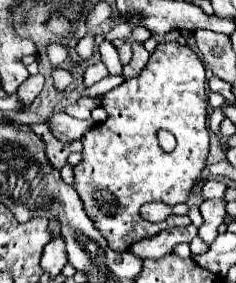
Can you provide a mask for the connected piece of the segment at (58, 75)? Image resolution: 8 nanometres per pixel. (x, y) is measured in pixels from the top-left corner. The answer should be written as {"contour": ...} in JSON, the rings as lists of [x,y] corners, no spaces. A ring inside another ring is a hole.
{"contour":[[[52,68],[52,77],[57,91],[64,91],[73,80],[70,71],[59,68]]]}

